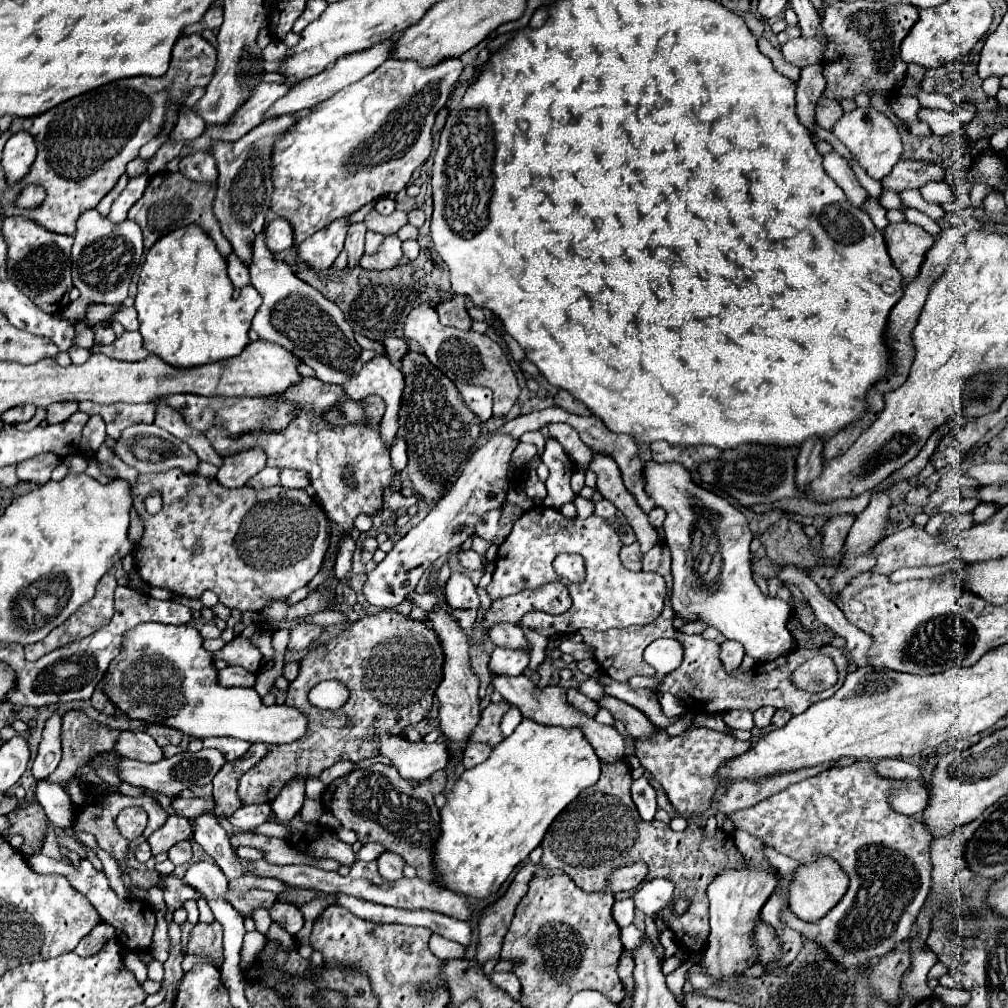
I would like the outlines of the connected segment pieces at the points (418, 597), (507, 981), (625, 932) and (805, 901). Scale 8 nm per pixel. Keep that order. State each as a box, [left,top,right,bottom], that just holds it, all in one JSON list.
[[406,591,443,612],[490,973,520,1001],[620,925,642,951],[790,857,848,921]]

